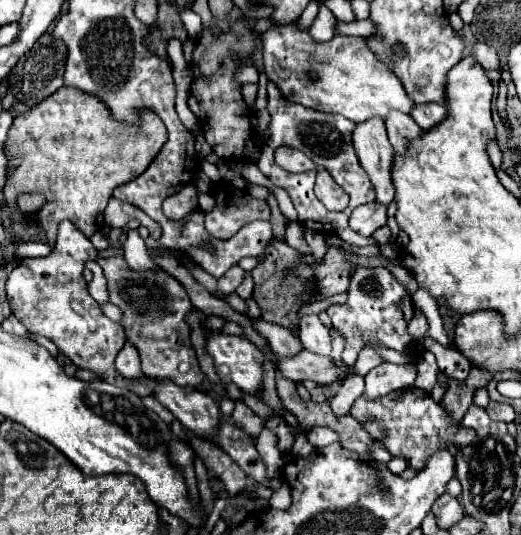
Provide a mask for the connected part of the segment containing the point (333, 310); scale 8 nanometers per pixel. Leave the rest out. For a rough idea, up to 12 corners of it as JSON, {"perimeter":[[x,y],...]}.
{"perimeter":[[384,266],[350,270],[328,306],[352,366],[364,340],[418,354],[410,292]]}

